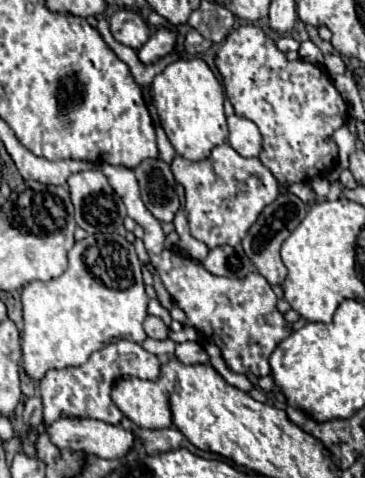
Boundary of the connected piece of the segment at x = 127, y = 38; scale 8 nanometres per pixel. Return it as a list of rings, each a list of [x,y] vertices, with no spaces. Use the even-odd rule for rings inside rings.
[[[119,10],[109,18],[113,38],[129,48],[139,50],[149,40],[149,26],[147,22],[131,10]]]

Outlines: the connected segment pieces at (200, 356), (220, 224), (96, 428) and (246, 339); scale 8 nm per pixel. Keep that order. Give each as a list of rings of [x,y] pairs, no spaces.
[[[181,342],[175,348],[175,356],[183,364],[207,364],[209,356],[197,342]]]
[[[227,142],[215,146],[211,154],[199,162],[175,156],[169,166],[175,180],[185,188],[185,212],[191,234],[209,248],[239,244],[261,210],[279,196],[279,184],[271,170],[267,170],[257,158],[239,156]]]
[[[59,418],[51,426],[47,426],[47,432],[53,444],[59,446],[61,450],[71,450],[71,452],[81,450],[85,454],[93,454],[97,458],[107,458],[107,460],[123,458],[125,454],[129,454],[135,440],[135,434],[131,430],[101,422],[101,420],[91,420],[91,418]]]
[[[101,164],[101,172],[107,176],[113,190],[125,202],[127,214],[145,230],[143,242],[149,260],[157,268],[165,290],[185,312],[187,324],[199,334],[203,334],[211,344],[219,346],[221,356],[231,372],[255,374],[257,378],[269,376],[269,356],[273,354],[275,346],[293,332],[291,324],[285,324],[283,314],[277,310],[277,296],[273,294],[271,284],[259,272],[251,272],[247,274],[247,278],[215,276],[205,270],[199,262],[193,262],[183,256],[179,250],[169,250],[165,246],[165,232],[161,230],[161,224],[141,202],[135,172],[125,166],[111,164]]]

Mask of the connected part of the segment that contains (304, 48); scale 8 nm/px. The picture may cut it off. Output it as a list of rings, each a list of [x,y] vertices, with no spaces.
[[[309,40],[301,42],[299,46],[299,56],[305,60],[305,62],[311,62],[315,66],[323,66],[323,52]]]

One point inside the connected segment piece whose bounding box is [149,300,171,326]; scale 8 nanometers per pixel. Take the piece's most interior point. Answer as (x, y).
(155, 308)

